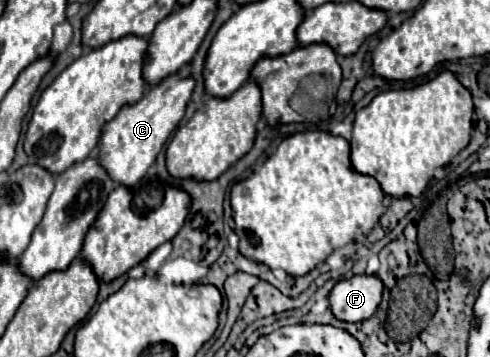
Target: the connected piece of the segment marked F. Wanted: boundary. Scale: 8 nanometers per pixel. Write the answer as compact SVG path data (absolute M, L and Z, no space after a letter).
M351 276L335 284L329 300L331 310L339 320L361 322L367 320L379 306L383 282L379 276Z

